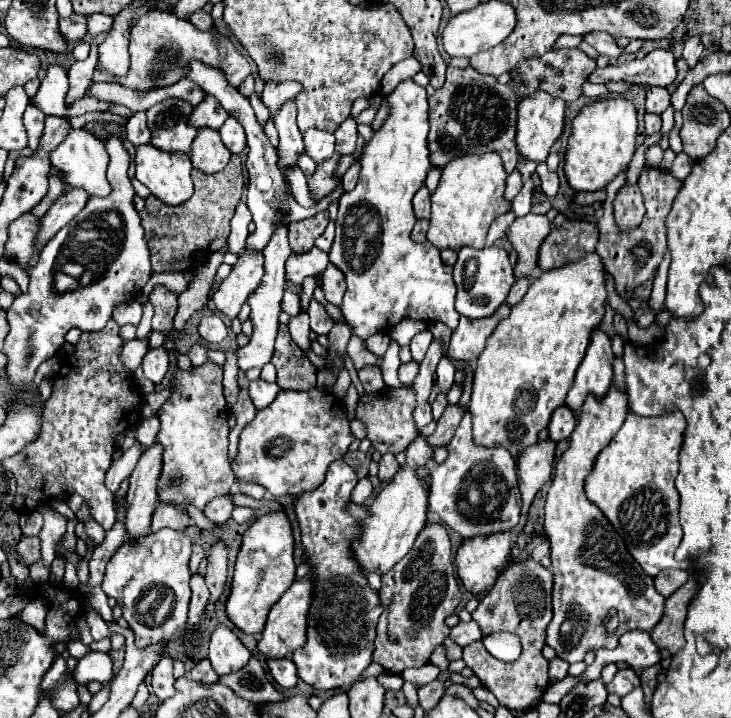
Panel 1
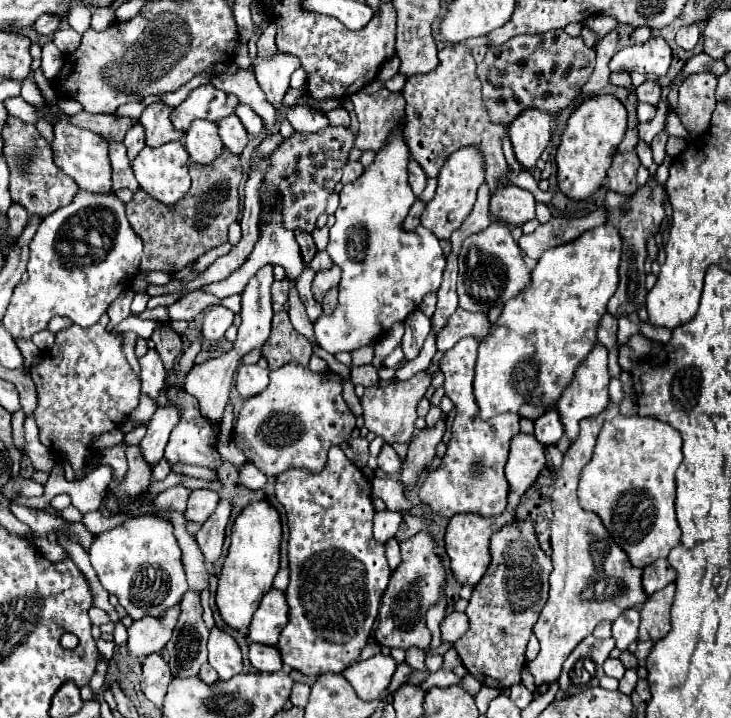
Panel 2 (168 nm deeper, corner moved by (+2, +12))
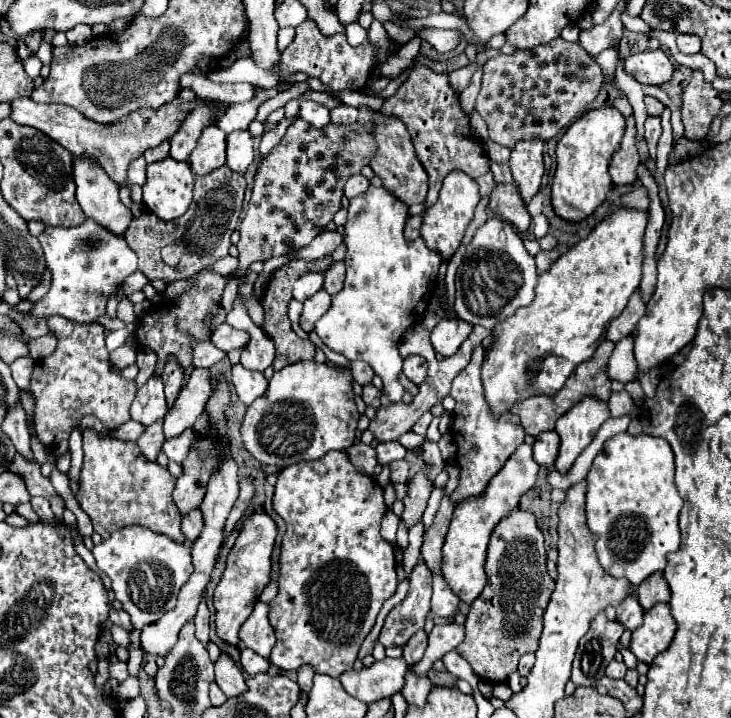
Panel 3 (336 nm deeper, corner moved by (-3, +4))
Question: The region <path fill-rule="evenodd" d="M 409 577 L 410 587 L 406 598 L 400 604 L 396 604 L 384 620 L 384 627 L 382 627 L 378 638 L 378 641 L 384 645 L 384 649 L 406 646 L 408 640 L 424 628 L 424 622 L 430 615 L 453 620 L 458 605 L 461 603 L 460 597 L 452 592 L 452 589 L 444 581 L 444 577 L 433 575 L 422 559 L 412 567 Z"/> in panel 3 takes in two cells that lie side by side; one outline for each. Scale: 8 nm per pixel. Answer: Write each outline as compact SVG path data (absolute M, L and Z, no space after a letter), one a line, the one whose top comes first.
M422 559L412 567L406 598L396 604L384 620L378 641L385 648L403 648L408 640L422 630L431 615L433 573Z
M433 575L431 615L438 615L445 619L453 620L460 603L460 597L452 592L452 589L450 589L448 584L444 581L444 577Z

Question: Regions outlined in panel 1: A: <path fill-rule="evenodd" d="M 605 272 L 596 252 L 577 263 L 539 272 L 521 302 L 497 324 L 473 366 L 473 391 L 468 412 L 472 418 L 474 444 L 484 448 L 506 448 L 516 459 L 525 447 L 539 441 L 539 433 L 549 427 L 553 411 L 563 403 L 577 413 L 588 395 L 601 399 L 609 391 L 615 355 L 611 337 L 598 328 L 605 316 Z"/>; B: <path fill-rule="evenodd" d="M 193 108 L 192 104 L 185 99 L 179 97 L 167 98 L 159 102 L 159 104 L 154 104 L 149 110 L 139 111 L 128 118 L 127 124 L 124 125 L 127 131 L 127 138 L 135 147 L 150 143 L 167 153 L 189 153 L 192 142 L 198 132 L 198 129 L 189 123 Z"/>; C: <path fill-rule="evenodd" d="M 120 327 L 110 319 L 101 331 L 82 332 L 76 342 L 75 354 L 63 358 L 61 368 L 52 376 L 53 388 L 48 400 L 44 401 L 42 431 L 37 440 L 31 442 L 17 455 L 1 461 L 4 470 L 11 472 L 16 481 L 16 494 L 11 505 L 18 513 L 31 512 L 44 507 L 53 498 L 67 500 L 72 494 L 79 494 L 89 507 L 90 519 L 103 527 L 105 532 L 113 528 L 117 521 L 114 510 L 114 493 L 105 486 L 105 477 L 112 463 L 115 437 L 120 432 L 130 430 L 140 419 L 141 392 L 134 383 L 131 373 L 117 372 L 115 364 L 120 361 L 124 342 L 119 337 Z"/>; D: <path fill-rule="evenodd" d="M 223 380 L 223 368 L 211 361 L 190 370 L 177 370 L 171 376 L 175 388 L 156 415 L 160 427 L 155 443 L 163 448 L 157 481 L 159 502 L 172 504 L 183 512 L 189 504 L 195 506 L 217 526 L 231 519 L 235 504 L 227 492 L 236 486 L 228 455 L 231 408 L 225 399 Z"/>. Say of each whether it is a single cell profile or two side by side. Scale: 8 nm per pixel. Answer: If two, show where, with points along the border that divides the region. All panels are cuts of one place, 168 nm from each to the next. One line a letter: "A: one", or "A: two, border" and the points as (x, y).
A: two, border (597, 327), (589, 335), (585, 353), (575, 372), (564, 402)
B: two, border (146, 111), (146, 123), (150, 132), (150, 142)
C: one
D: two, border (226, 495), (218, 495), (211, 499), (205, 505), (204, 511)

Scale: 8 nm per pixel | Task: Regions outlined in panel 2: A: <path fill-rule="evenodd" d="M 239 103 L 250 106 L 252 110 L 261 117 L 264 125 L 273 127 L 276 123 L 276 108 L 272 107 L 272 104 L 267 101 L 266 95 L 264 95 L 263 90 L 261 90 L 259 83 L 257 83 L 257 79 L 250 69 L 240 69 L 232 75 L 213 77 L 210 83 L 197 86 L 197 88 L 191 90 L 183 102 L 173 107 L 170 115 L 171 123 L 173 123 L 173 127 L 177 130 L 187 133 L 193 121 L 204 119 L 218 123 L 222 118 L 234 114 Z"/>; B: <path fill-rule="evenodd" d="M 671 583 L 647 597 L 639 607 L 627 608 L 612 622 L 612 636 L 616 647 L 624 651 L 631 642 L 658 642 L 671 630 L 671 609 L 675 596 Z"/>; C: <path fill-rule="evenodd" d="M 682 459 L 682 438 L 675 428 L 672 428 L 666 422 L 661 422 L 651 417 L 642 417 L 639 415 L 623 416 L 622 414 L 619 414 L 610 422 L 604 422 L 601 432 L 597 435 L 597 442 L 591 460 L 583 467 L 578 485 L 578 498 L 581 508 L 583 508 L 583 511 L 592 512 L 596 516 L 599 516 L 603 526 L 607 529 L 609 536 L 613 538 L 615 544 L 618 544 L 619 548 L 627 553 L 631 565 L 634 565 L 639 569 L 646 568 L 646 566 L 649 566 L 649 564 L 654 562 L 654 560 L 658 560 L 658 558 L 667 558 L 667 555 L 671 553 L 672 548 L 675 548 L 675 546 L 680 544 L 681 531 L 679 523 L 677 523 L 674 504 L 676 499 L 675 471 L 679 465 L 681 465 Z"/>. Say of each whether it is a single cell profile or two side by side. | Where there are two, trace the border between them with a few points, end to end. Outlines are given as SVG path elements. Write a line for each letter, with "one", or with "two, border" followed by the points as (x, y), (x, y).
A: two, border (209, 83), (218, 89), (232, 93), (240, 102)
B: two, border (639, 607), (638, 624), (638, 640)
C: one

